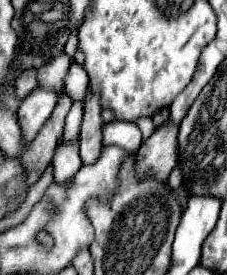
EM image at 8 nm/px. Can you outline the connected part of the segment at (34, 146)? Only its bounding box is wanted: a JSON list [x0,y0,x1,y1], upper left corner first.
[23,93,73,185]

